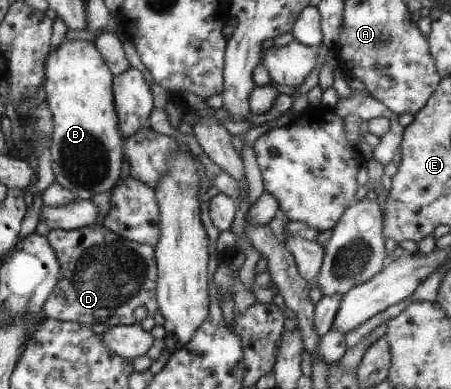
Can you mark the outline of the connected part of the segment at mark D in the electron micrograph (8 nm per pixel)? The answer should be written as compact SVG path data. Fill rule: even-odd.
M95 222L87 227L73 228L71 231L50 229L46 238L59 262L59 273L53 291L43 304L44 318L85 326L136 324L148 332L154 327L153 316L158 309L153 247L147 243L123 239ZM135 307L145 307L145 319L135 321Z

